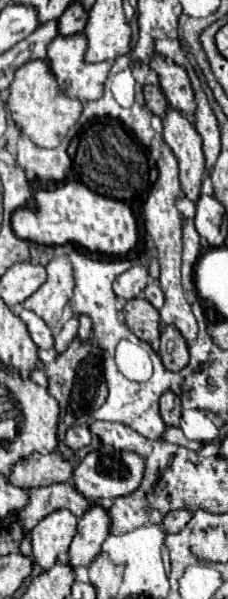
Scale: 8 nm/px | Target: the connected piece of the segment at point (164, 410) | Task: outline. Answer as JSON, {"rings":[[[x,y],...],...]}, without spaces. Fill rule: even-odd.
{"rings":[[[166,390],[160,398],[160,414],[166,426],[178,426],[180,416],[182,416],[182,402],[180,396],[174,394],[172,390]]]}

